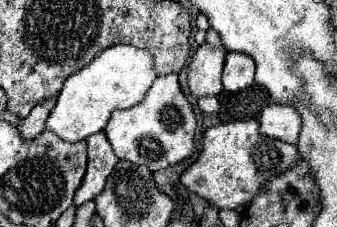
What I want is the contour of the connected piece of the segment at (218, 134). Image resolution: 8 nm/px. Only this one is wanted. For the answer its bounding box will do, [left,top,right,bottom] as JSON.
[181,121,297,209]

